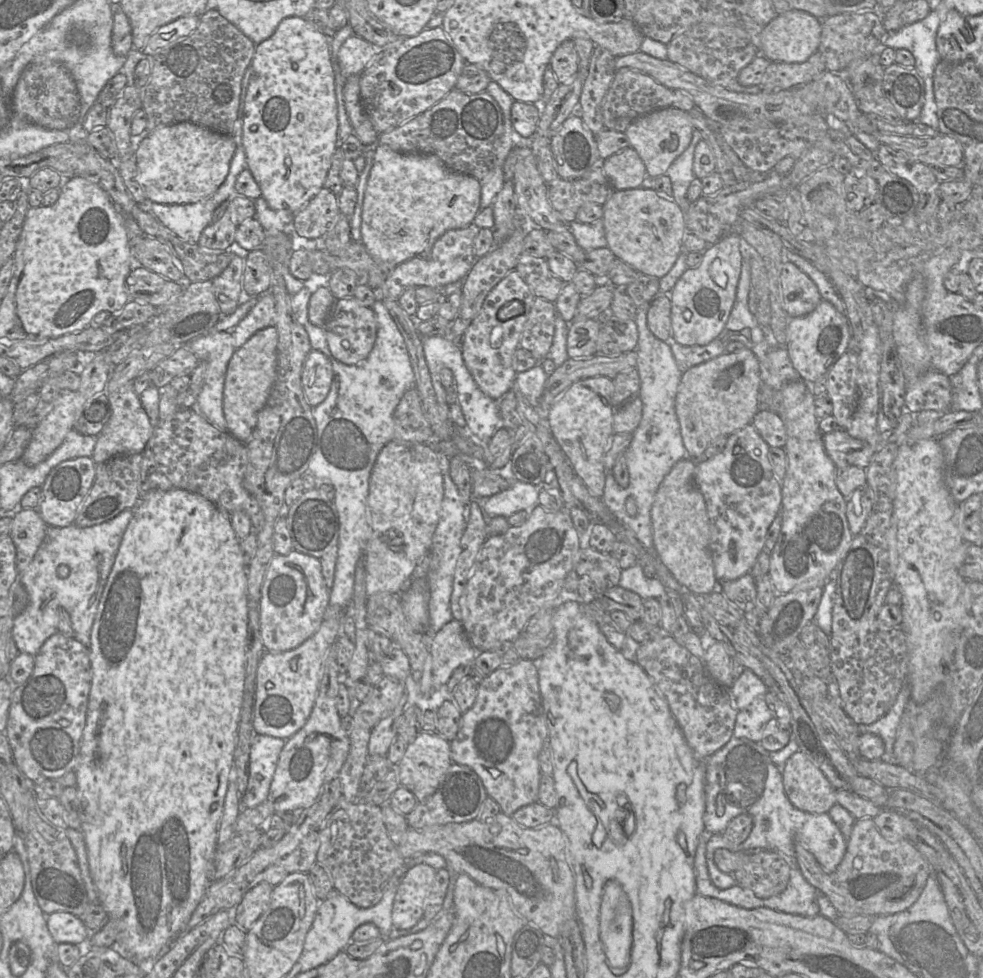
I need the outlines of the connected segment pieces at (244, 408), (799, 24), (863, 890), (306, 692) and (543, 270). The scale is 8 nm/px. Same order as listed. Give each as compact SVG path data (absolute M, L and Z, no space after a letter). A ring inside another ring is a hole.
M275 326L257 331L240 348L228 363L224 384L223 412L227 431L237 440L247 443L257 424L258 414L264 408L276 380L278 332Z
M790 9L778 14L763 27L760 34L759 53L770 62L801 63L818 51L821 21L808 12Z
M873 818L856 820L847 843L844 857L833 873L826 873L814 855L800 842L794 842L797 866L804 878L819 893L828 897L839 915L881 915L903 912L919 898L931 874L925 857L907 839L886 840ZM883 854L898 854L894 860L884 860Z
M324 618L318 630L298 647L285 652L264 652L256 672L253 727L257 734L288 740L307 721L318 691L328 650L342 632L343 618Z
M521 254L515 270L535 297L554 303L564 283L549 269L547 259Z

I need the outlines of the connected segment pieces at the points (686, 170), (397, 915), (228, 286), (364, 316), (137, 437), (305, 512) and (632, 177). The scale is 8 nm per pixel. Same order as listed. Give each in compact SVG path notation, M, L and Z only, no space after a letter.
M693 130L692 139L687 149L679 155L669 166L666 176L672 184L673 200L680 207L682 213L686 215L691 206L686 193L691 181L695 178L693 173L693 158L696 145L702 140L700 132Z
M416 864L405 871L398 883L392 907L394 929L410 929L424 917L425 903L436 872L428 864Z
M235 240L230 246L230 250L234 255L228 267L217 277L212 280L214 294L219 304L222 316L231 315L237 309L243 298L243 273L245 268L245 260L249 251L242 248Z
M355 297L336 300L324 328L331 354L346 365L355 365L366 359L374 346L377 335L377 321L373 309L365 306Z
M109 379L104 393L108 396L112 414L98 435L92 459L95 464L104 463L120 455L141 454L150 439L153 426L139 396L133 389L133 381Z
M317 488L304 492L289 507L286 521L293 550L318 559L325 585L328 589L332 588L340 531L338 512L333 501Z
M626 147L602 161L602 169L614 190L640 188L646 168L632 147Z

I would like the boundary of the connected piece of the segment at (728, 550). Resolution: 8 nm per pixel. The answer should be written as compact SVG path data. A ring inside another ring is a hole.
M752 424L728 436L724 450L698 464L695 483L704 496L710 527L710 550L718 582L737 580L749 573L759 554L765 548L769 527L782 508L782 481L779 480L769 459L769 446Z

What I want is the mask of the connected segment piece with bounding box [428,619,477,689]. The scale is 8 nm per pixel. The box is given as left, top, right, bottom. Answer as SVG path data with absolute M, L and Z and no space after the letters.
M452 619L434 634L428 644L432 664L432 687L445 688L453 671L460 665L473 665L477 651L469 641L461 622Z

